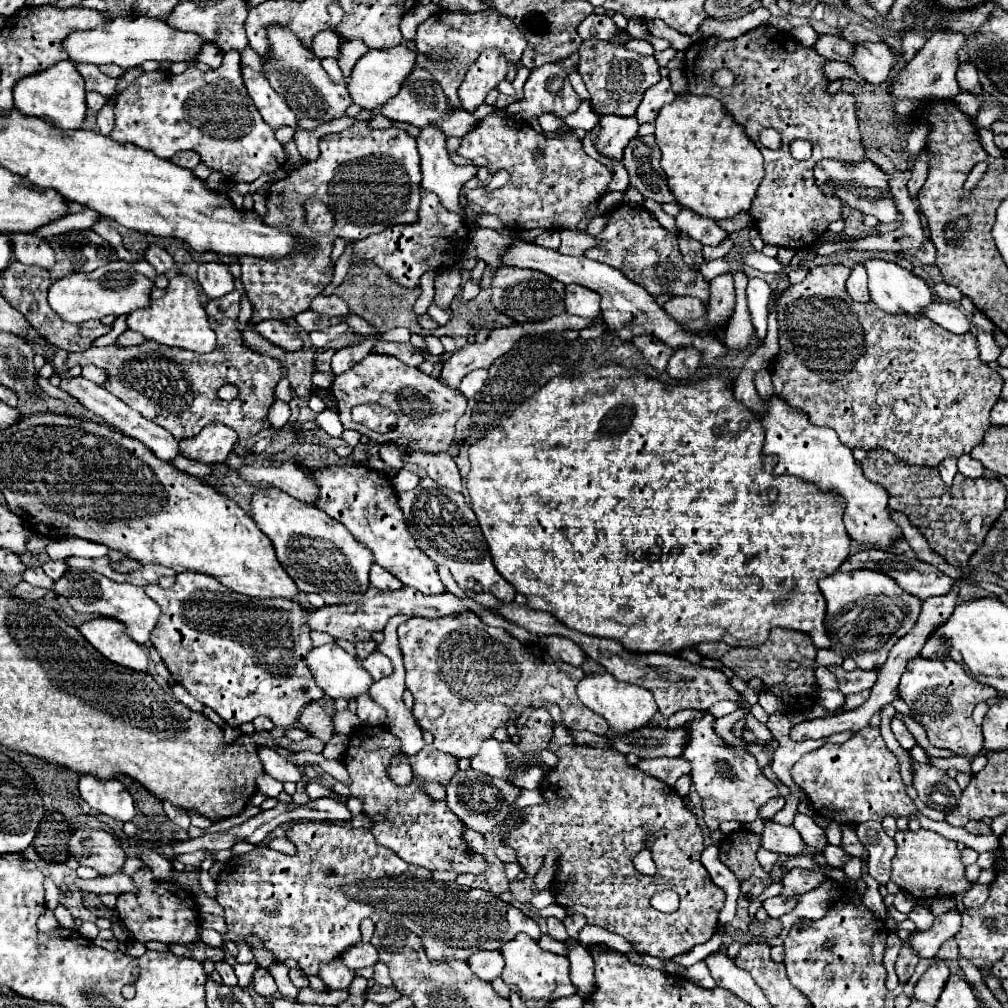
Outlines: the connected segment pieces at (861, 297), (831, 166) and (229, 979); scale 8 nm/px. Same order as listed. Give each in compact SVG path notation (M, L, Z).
M856 266L846 282L848 294L856 300L856 302L868 302L870 294L868 294L868 274L864 270L864 266Z
M820 160L814 166L814 178L816 178L816 184L822 188L824 194L838 196L844 204L860 210L862 214L872 214L880 222L896 222L898 216L900 216L896 202L890 194L888 176L884 174L884 170L874 166L874 162L870 162L870 160L864 160L856 166L842 164L842 162L836 162L836 160Z
M216 962L216 972L222 976L222 982L226 986L236 986L238 984L238 978L234 974L232 964L228 964L228 962Z

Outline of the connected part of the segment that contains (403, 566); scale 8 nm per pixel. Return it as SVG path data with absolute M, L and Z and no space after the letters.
M326 466L314 470L320 498L316 506L330 518L344 524L352 536L374 552L376 564L394 574L404 586L418 588L422 594L444 594L448 592L442 584L436 564L416 548L410 532L406 530L404 514L398 508L396 490L388 480L388 474L376 472L366 466Z

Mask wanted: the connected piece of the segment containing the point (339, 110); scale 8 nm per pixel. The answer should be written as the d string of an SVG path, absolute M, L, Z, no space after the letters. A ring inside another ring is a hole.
M280 26L268 28L268 40L272 44L270 58L264 58L264 76L270 86L286 100L286 104L296 112L300 122L300 130L316 130L318 126L332 122L334 118L342 118L346 108L352 104L348 98L346 84L332 84L324 68L320 66L320 58L312 54L312 50L304 48L300 40L292 32Z

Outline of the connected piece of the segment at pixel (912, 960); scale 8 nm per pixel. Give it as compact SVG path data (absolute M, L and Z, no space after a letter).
M910 932L910 936L906 940L902 940L902 946L900 946L900 954L898 954L898 960L896 960L896 974L900 978L900 982L908 982L910 976L914 974L914 968L918 964L918 954L912 952L912 948L908 946L910 938L914 936L914 932Z

